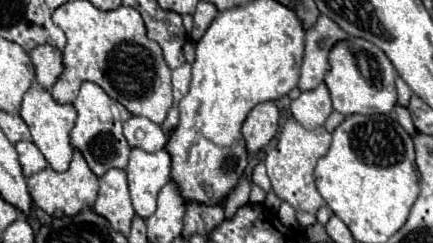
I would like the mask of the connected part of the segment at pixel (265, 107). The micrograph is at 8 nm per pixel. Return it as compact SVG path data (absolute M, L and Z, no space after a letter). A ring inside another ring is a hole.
M262 102L254 106L242 126L248 150L258 152L260 148L264 148L276 136L278 126L280 126L280 110L276 108L274 102Z

